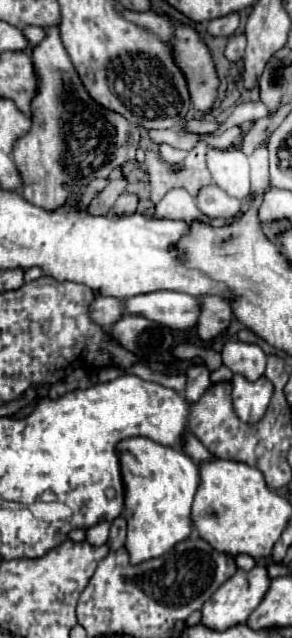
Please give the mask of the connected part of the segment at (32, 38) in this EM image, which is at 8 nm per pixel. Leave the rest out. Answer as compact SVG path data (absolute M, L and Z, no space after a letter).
M26 26L26 28L22 28L22 34L24 34L26 40L30 42L30 46L34 46L34 44L38 44L38 42L42 40L44 30L38 28L38 26Z

